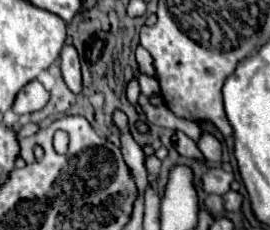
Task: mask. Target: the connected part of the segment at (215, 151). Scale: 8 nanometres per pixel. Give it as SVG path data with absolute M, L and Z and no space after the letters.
M203 133L197 145L199 145L199 149L201 149L201 153L205 155L207 161L213 161L213 163L221 161L221 143L213 135Z

